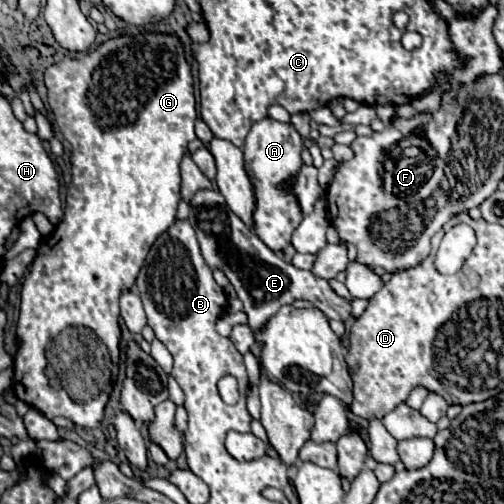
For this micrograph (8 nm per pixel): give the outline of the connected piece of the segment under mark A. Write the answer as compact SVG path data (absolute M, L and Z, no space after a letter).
M263 118L257 122L247 138L245 138L245 150L243 160L247 174L255 176L253 188L255 188L255 212L253 212L253 232L273 250L281 252L291 242L293 230L301 224L301 208L297 206L297 198L293 198L293 182L297 178L297 172L303 166L301 160L303 140L297 134L297 130L291 124L277 122L273 118Z

